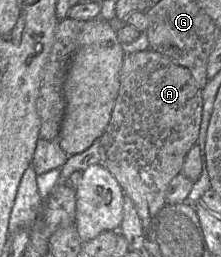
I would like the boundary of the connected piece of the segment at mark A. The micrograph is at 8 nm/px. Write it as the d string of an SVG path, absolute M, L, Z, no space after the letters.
M150 48L143 51L124 54L123 63L119 73L119 89L116 101L109 121L99 136L98 163L105 167L116 178L124 193L124 196L127 196L132 200L141 220L144 235L145 229L148 227L151 219L158 213L163 205L166 204L165 196L170 181L181 172L186 154L198 140L202 113L201 95L202 91L197 87L190 71L187 68L175 63L168 56L165 56Z

